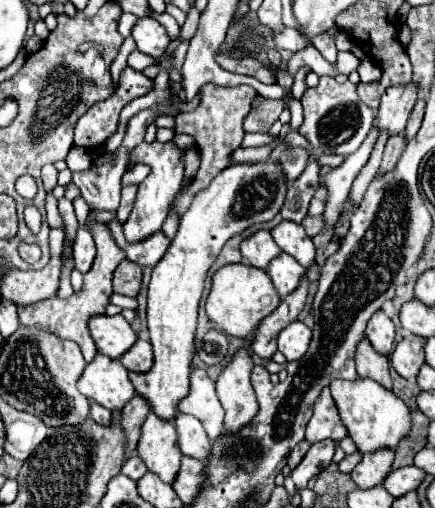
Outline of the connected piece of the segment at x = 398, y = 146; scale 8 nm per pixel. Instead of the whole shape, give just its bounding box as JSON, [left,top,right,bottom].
[379,133,407,173]

